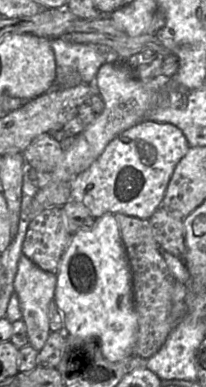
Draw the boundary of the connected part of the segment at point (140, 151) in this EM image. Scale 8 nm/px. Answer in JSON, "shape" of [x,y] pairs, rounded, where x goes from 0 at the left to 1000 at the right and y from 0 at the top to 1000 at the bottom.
{"shape":[[[699,310],[558,354],[447,426],[350,465],[345,517],[408,527],[461,563],[544,550],[723,568],[786,530],[845,439],[917,382],[893,344],[850,323]]]}

